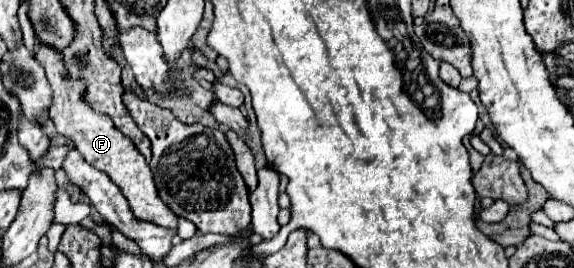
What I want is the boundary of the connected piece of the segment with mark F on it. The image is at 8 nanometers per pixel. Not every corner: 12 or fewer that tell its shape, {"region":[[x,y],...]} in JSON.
{"region":[[63,54],[35,58],[53,92],[49,116],[111,176],[137,218],[175,228],[135,144],[85,100]]}

